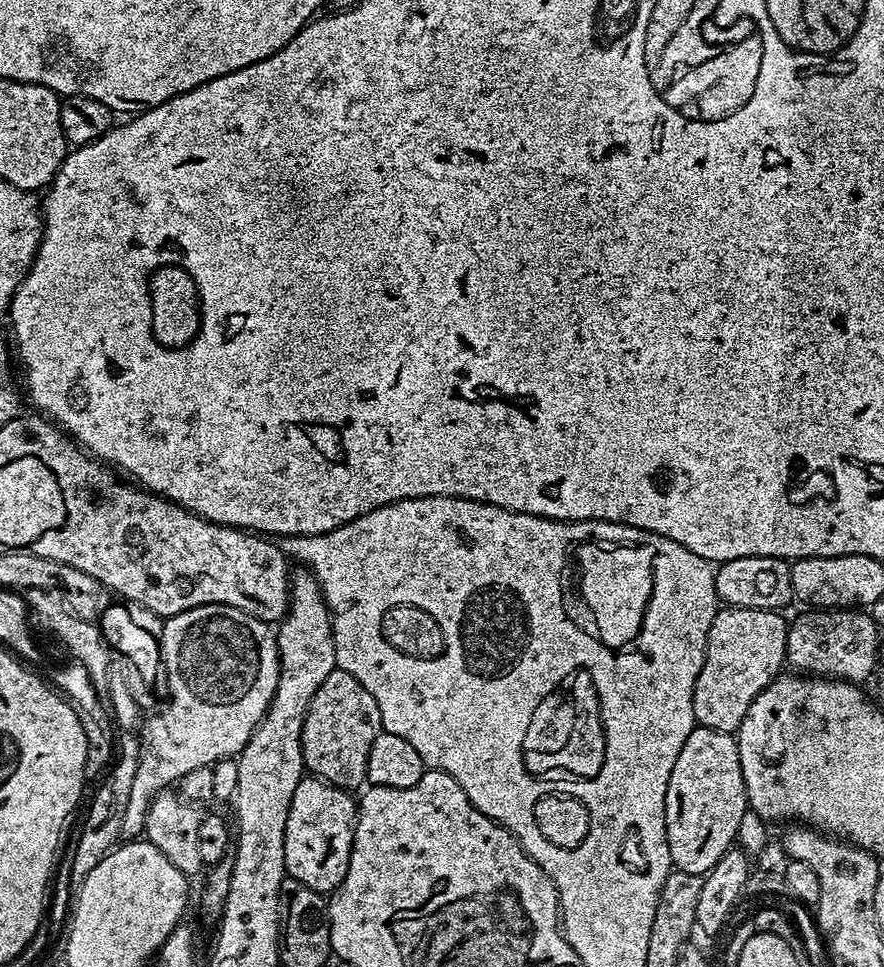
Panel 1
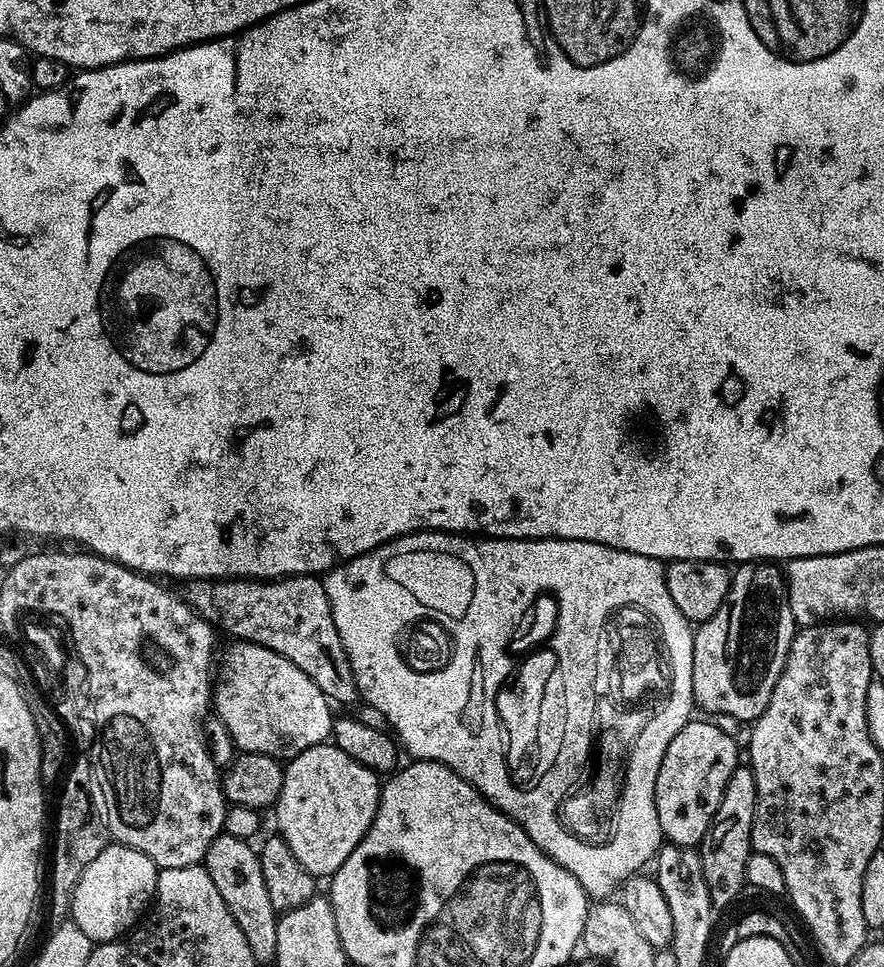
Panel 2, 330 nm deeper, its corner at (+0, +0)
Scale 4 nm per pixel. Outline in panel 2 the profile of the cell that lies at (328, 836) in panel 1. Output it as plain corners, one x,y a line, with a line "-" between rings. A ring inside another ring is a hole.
331,742
302,750
284,768
282,790
274,805
279,835
307,872
317,878
331,877
367,834
380,805
381,787
377,773

